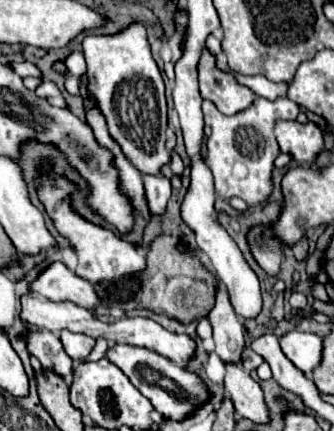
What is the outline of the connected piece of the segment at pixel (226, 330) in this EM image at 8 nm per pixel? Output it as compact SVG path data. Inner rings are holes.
M223 283L217 285L215 307L209 311L207 319L213 327L213 339L217 345L215 351L221 357L221 361L239 363L241 351L245 347L243 323L239 317L235 317L235 311L231 309L231 301L227 297L227 289L223 289Z

